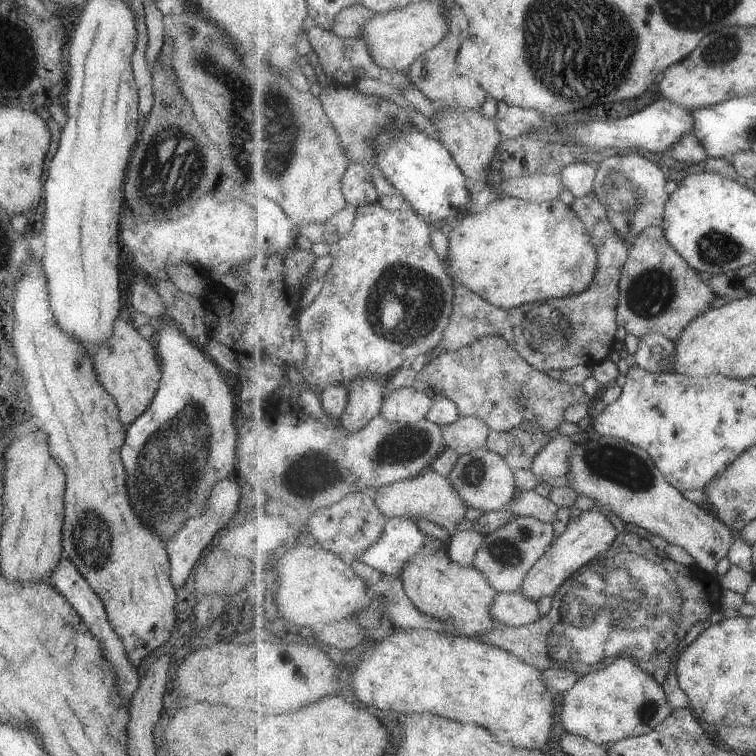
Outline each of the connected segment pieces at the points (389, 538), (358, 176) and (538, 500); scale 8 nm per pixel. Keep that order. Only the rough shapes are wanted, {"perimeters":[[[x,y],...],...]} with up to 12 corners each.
{"perimeters":[[[393,517],[355,560],[401,577],[426,538],[413,520]],[[351,162],[344,195],[360,207],[379,201],[369,166]],[[535,490],[508,506],[515,514],[551,523],[559,507]]]}

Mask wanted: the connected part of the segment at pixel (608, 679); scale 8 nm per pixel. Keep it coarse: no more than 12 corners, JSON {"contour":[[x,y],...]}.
{"contour":[[631,658],[563,693],[565,731],[600,745],[674,711]]}

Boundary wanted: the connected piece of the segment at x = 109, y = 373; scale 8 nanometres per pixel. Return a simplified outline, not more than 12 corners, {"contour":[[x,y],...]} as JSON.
{"contour":[[117,318],[91,360],[128,427],[161,376],[152,341]]}

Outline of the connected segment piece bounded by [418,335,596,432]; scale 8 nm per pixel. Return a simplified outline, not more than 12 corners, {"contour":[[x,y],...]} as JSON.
{"contour":[[491,335],[418,372],[461,417],[551,432],[596,400]]}

